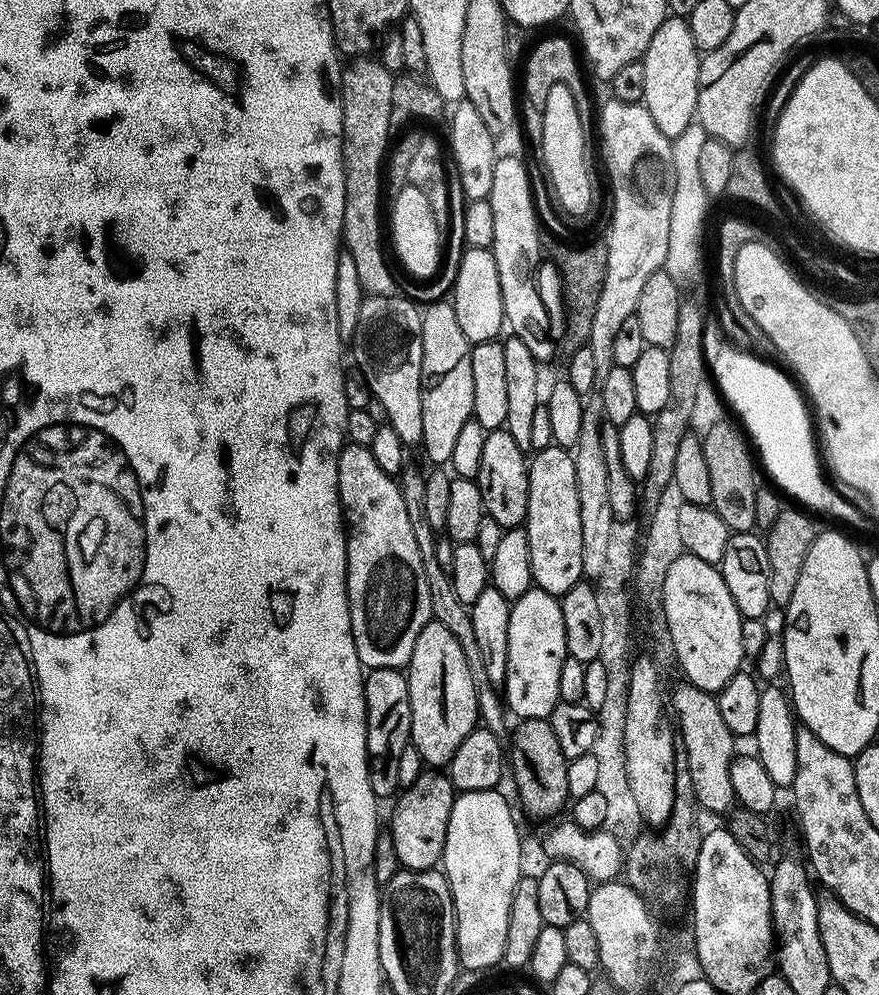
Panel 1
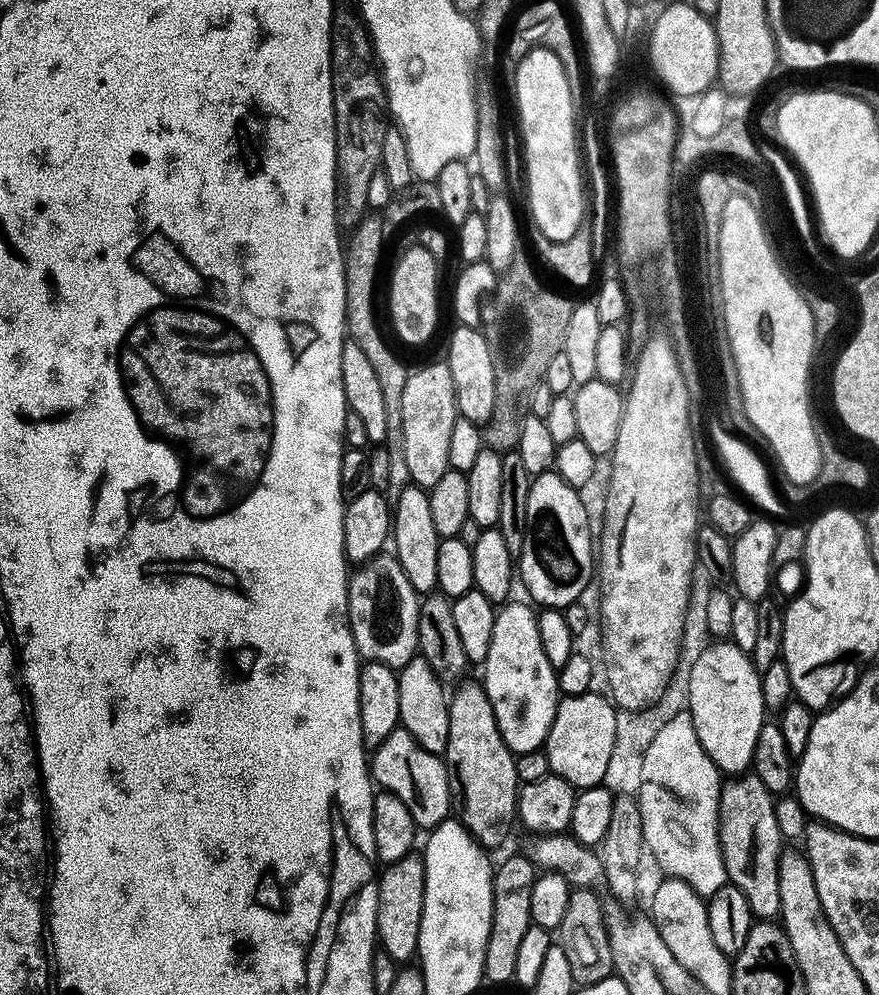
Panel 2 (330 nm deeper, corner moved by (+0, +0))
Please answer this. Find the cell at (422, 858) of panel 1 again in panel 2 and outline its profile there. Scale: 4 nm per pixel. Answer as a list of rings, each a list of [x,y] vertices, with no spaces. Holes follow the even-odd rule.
[[[413,854],[402,858],[396,864],[387,865],[378,880],[380,897],[378,898],[378,940],[383,951],[389,952],[397,962],[408,962],[420,951],[420,935],[422,934],[422,914],[426,906],[426,866],[419,855]]]

